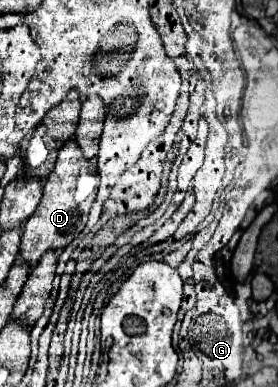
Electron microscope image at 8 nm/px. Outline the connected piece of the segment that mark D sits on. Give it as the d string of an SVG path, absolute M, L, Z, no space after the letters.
M70 139L64 143L64 147L58 153L54 171L46 177L44 181L44 191L42 191L42 201L36 209L36 213L26 221L24 225L24 233L20 239L20 259L26 259L26 263L30 263L30 267L34 267L38 263L38 259L52 249L64 249L72 243L72 239L86 227L86 219L88 219L88 211L92 201L96 199L96 189L90 189L90 199L88 203L78 205L74 201L74 193L78 187L78 177L80 173L90 167L90 163L84 159L82 151L78 149L76 141Z

